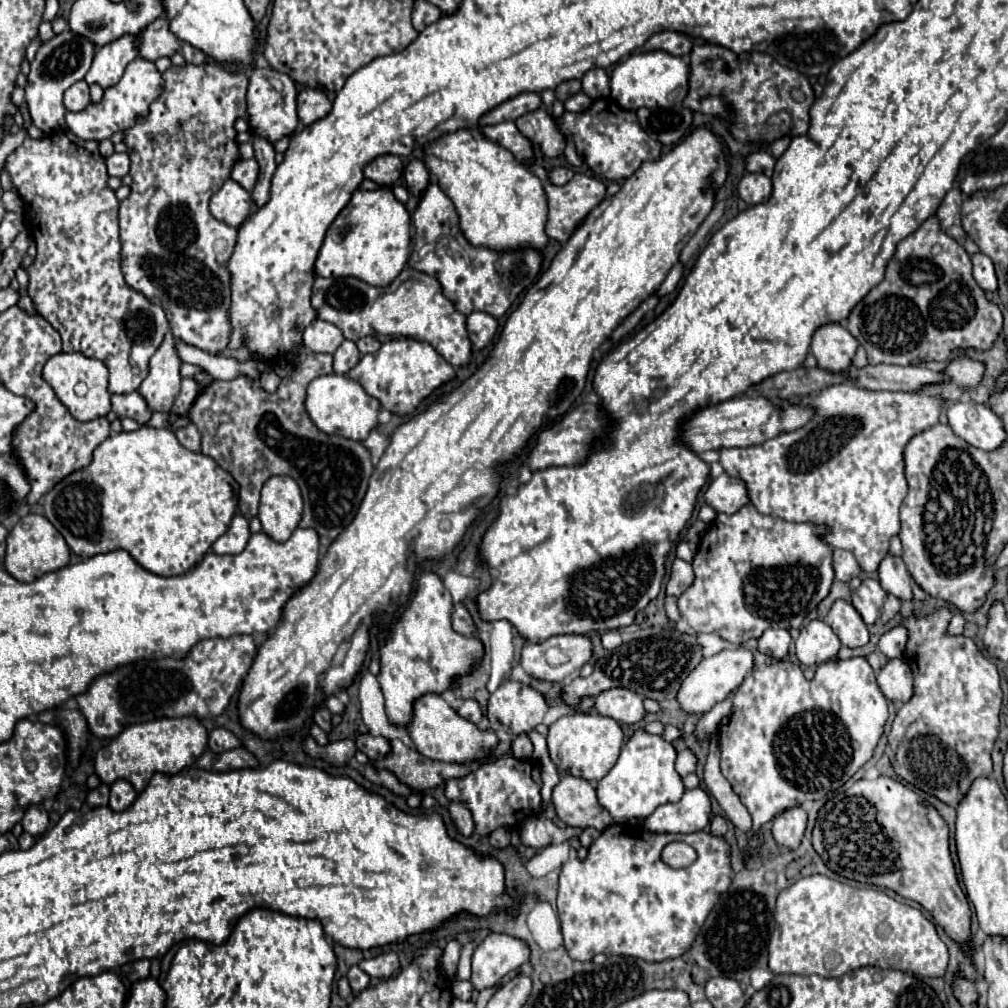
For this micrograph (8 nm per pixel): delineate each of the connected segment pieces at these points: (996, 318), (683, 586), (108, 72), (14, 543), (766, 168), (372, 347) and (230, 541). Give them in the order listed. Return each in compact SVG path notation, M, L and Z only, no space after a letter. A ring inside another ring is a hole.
M936 215L928 217L912 235L898 243L896 255L886 267L886 277L876 285L850 313L848 331L860 341L868 353L870 365L916 365L926 361L948 361L954 353L964 349L988 351L994 347L1002 333L1002 311L986 299L984 289L972 277L970 255L960 247L950 235L940 229L940 219ZM938 243L942 251L932 255L932 245Z
M676 559L672 565L672 575L666 587L666 595L676 595L676 597L682 595L692 585L692 579L694 579L692 565L682 559Z
M122 35L120 39L112 41L96 51L92 67L86 75L86 83L88 85L98 83L102 89L114 87L120 81L126 65L130 61L134 61L136 57L138 57L138 51L136 51L134 37Z
M30 513L22 517L14 529L8 533L6 539L6 571L20 581L32 581L36 579L38 573L48 573L48 571L58 571L60 567L66 567L70 563L70 549L64 541L64 537L52 527L52 523L44 515Z
M760 151L760 153L752 153L752 155L748 157L746 169L748 169L750 173L756 173L756 171L760 171L760 173L764 173L764 175L772 177L774 165L776 165L776 159L774 159L770 153L764 153L764 151Z
M362 337L362 339L358 339L356 341L356 345L358 345L358 351L362 353L362 355L366 355L366 353L372 353L372 351L378 351L380 349L380 341L376 339L376 337Z
M238 513L238 515L232 519L230 529L212 545L212 551L218 553L218 555L224 555L224 553L238 555L240 551L244 551L248 539L250 539L248 521Z

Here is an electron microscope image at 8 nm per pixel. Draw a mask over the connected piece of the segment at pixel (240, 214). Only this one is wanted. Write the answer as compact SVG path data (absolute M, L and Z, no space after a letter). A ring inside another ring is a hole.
M230 179L210 199L210 213L222 223L230 227L238 227L250 215L252 205L254 205L252 195L246 189L242 189L236 181Z

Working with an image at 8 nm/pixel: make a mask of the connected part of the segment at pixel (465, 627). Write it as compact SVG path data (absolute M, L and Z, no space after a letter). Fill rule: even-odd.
M460 603L454 605L454 611L452 611L452 629L460 635L472 635L472 631L474 631L472 617Z

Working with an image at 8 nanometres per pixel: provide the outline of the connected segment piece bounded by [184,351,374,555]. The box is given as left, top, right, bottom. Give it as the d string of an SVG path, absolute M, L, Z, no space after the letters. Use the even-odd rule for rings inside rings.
M308 353L294 371L282 379L278 393L266 393L260 387L252 387L248 377L234 381L212 381L204 395L196 399L190 411L184 413L202 433L202 453L210 455L220 467L224 467L240 483L238 509L250 521L258 515L258 501L262 485L274 475L292 477L304 499L302 529L314 529L320 537L322 555L336 541L336 537L352 523L360 501L368 489L372 475L370 453L352 439L326 435L310 425L310 417L304 409L306 387L312 379L332 371L330 355Z

